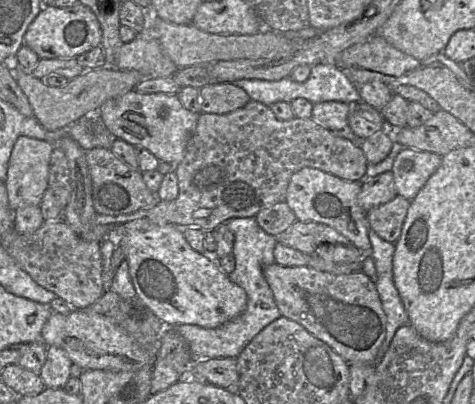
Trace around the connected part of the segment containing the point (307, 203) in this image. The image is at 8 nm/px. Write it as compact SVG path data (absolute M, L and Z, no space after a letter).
M304 167L291 176L285 203L298 221L328 225L349 239L351 244L365 255L371 255L367 212L358 203L362 185L360 181L346 181L316 168Z

